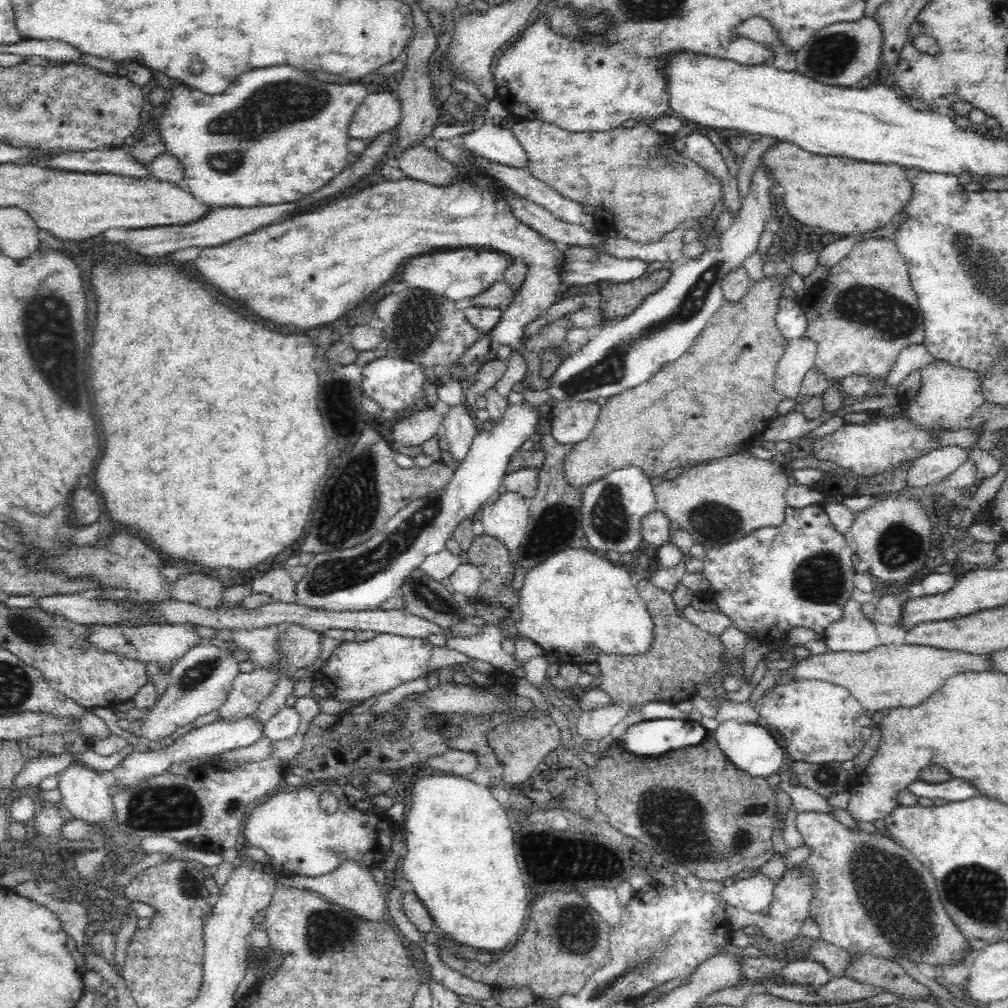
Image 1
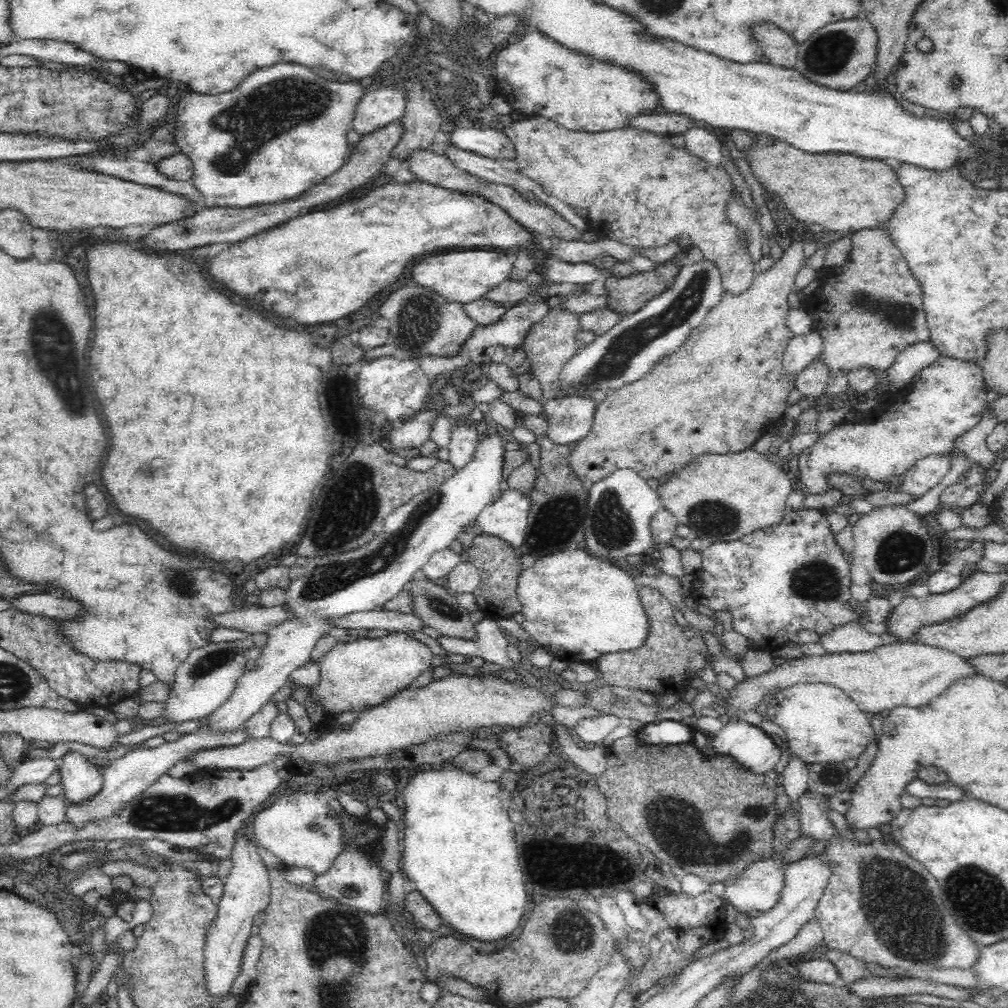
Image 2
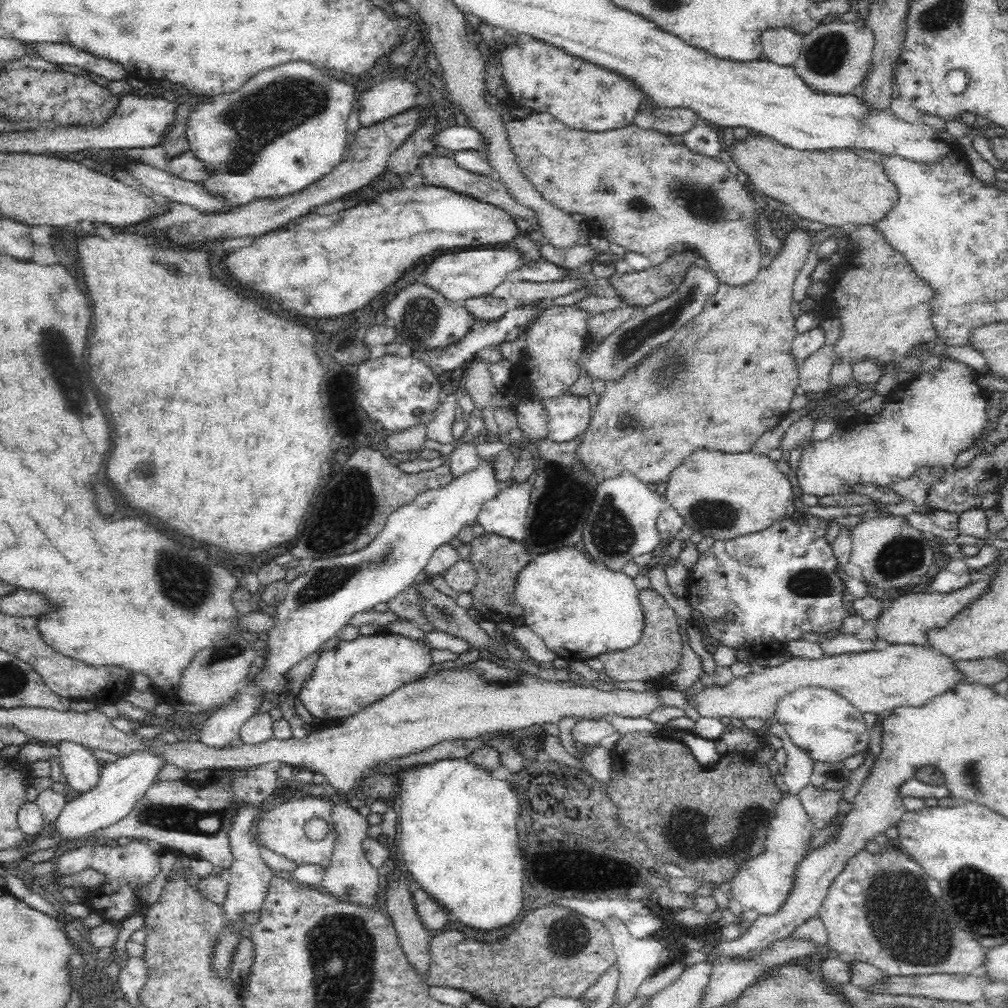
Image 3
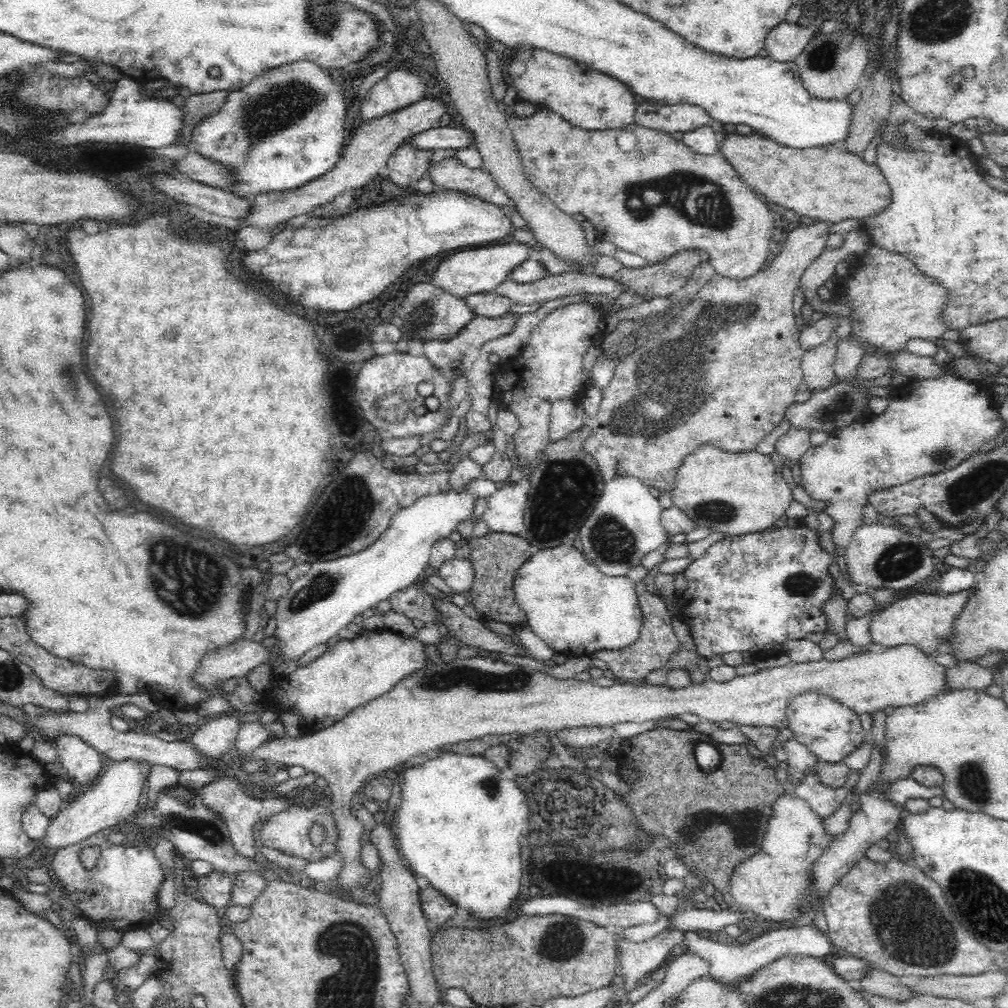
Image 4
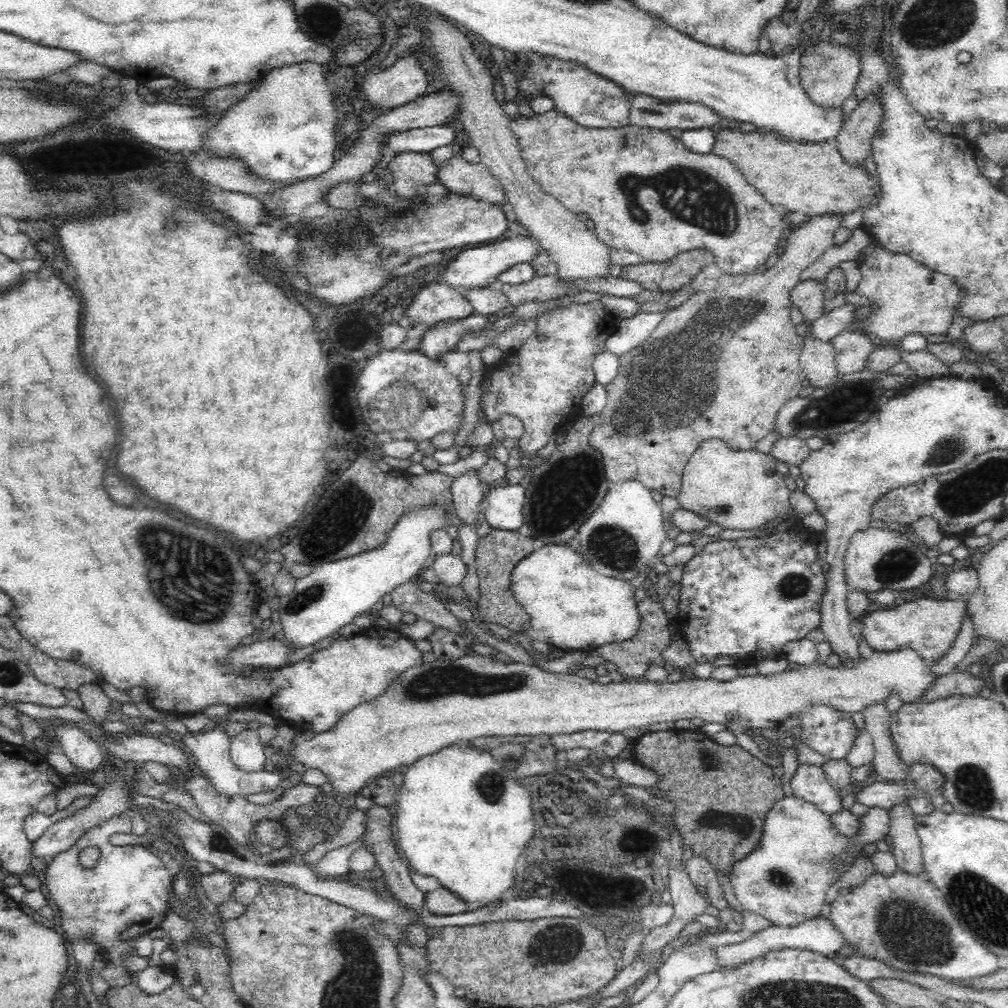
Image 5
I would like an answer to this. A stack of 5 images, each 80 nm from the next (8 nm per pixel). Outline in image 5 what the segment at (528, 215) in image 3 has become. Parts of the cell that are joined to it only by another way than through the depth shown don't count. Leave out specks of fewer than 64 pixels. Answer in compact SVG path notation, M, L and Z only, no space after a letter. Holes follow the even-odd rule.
M453 157L437 166L435 180L450 193L469 195L498 205L505 200L505 192L498 180L482 164L472 166L461 157Z

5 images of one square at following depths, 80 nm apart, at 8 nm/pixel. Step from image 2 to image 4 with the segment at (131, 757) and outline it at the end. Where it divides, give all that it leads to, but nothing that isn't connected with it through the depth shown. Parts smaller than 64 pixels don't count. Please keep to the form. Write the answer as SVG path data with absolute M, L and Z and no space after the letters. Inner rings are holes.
M126 759L106 761L104 774L100 774L100 782L91 789L81 793L70 804L51 819L46 835L41 839L42 846L49 849L64 848L102 830L117 826L143 803L151 764L142 759Z

